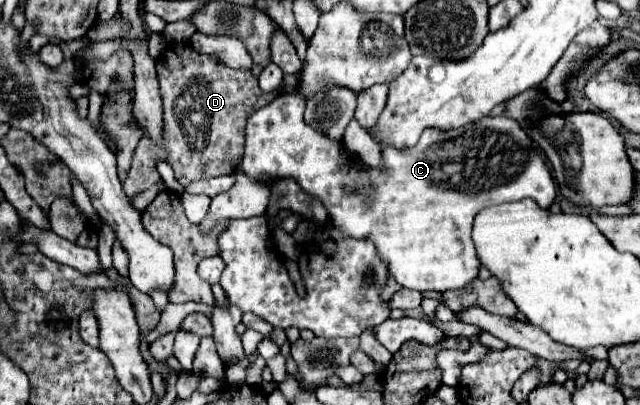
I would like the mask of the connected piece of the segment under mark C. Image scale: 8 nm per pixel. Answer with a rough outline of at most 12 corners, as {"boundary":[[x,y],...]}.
{"boundary":[[281,93],[241,170],[299,181],[407,289],[477,277],[481,209],[557,191],[509,117],[381,145],[383,169]]}

